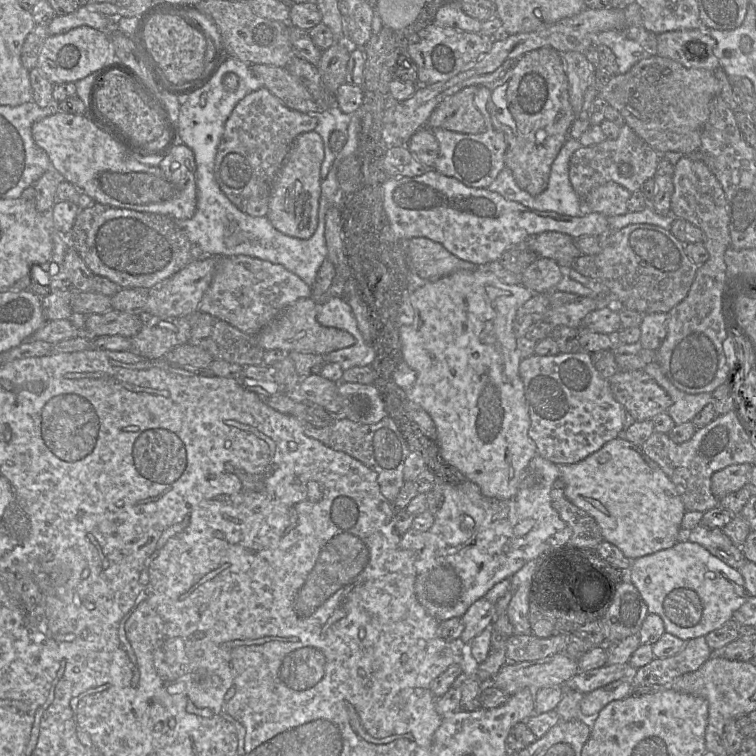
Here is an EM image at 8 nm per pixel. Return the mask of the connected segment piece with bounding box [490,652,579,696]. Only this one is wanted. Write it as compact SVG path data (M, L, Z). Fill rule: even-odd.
M559 652L534 661L508 662L502 666L490 683L509 696L524 688L537 691L540 688L562 686L579 672L577 660L569 657L564 652Z

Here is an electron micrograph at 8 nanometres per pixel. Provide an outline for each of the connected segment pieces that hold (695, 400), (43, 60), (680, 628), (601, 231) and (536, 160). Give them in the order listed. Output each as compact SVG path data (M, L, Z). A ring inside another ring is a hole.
M657 362L646 364L643 370L651 376L671 398L671 405L666 413L675 425L691 422L698 412L712 402L712 395L710 393L691 395L678 390L666 378Z
M80 26L64 34L50 35L42 45L37 67L54 84L76 82L91 73L97 76L112 59L110 34L89 26Z
M690 541L636 558L624 573L639 591L648 612L660 616L665 632L685 642L722 627L748 598L744 579L737 569Z
M432 168L416 177L387 178L382 188L386 214L386 225L381 234L384 243L423 237L477 266L499 261L505 251L525 246L528 238L543 232L560 232L572 238L606 236L610 232L607 216L601 213L586 211L581 216L571 217L554 211L532 210L487 188L468 187Z
M552 47L529 51L513 64L503 78L486 87L492 91L499 85L506 86L507 108L499 110L489 97L487 111L494 129L503 132L507 141L505 166L512 171L520 188L533 196L539 195L548 186L551 166L568 139L575 119L562 54Z

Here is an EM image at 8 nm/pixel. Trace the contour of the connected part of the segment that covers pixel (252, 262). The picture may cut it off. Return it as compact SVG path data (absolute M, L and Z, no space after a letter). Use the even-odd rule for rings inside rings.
M246 255L213 257L216 257L215 272L198 310L226 321L244 333L257 334L296 300L311 297L311 287L282 265Z

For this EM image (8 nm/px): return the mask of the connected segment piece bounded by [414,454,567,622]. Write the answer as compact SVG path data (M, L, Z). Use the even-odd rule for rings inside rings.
M537 454L524 470L517 493L510 499L485 497L480 488L469 480L450 484L436 479L436 488L443 495L443 502L432 526L424 532L425 545L414 563L415 595L429 615L440 622L462 617L495 584L512 577L528 561L546 557L549 550L547 539L567 526L551 505L550 492L558 477L558 465Z

